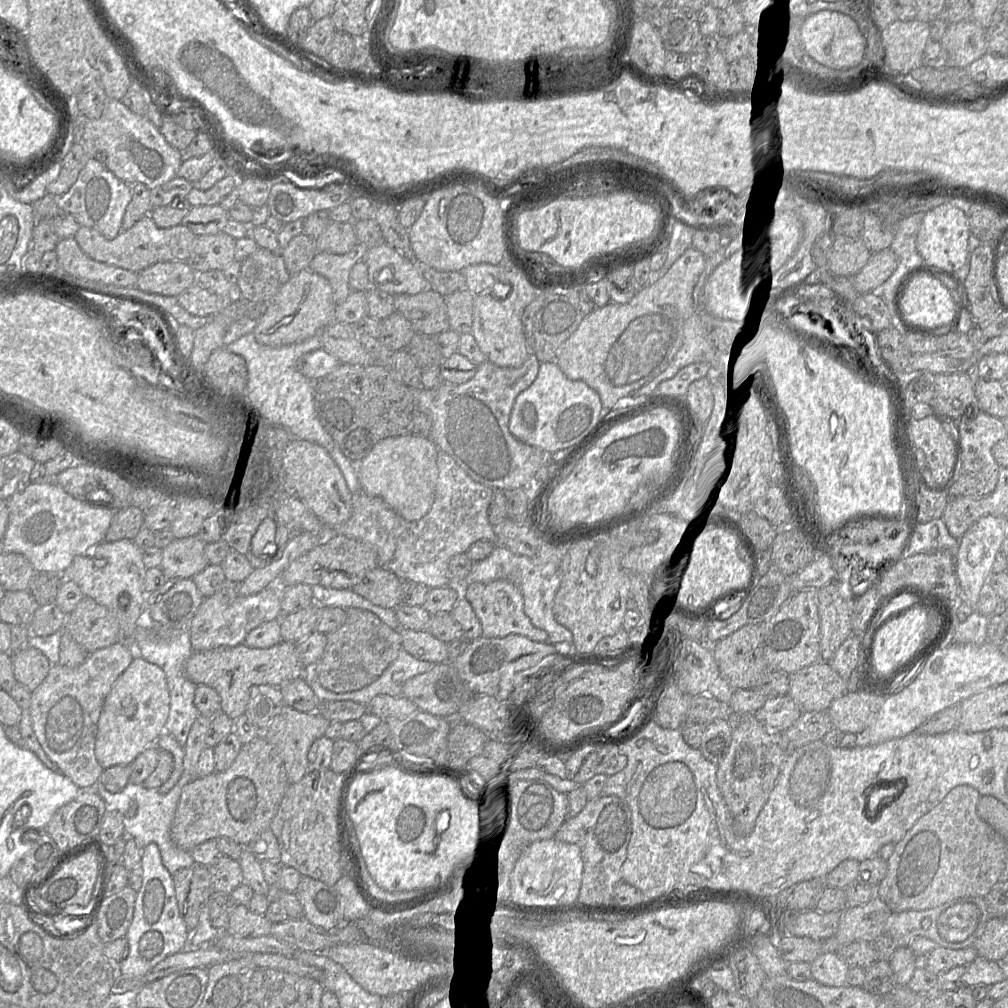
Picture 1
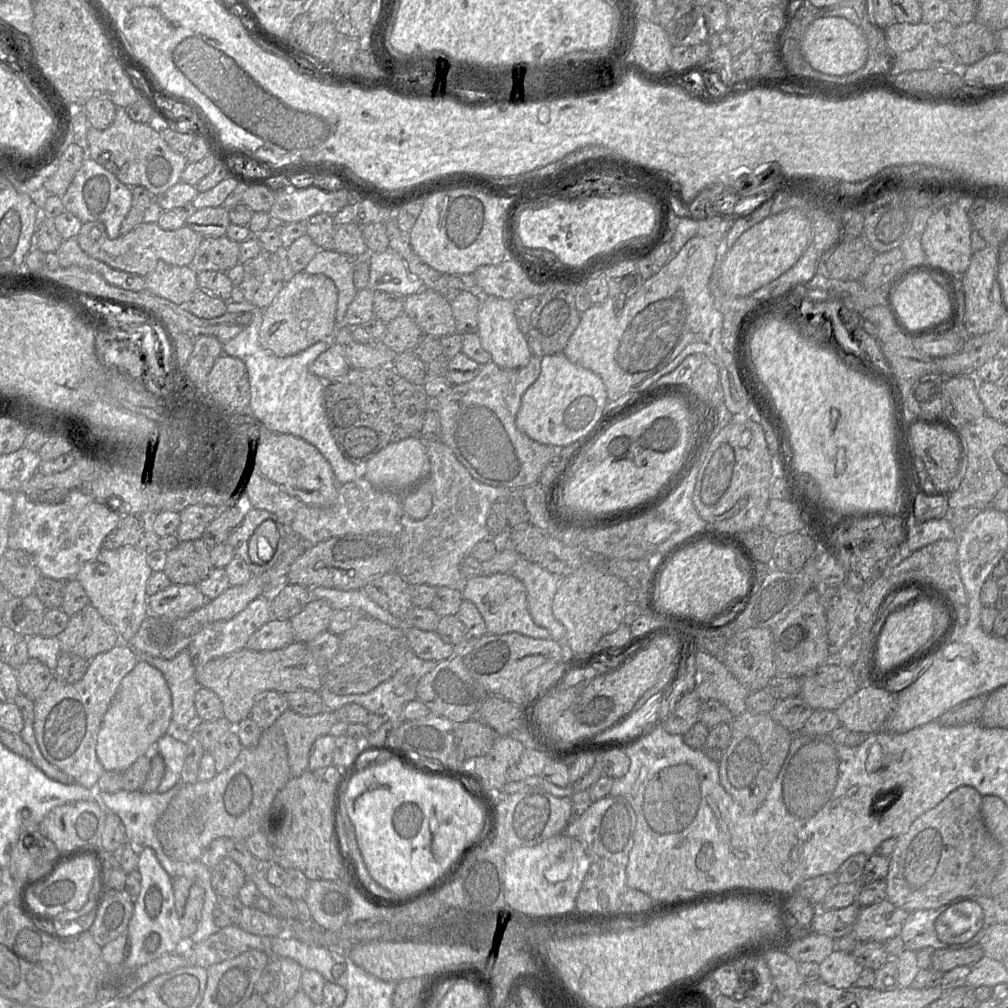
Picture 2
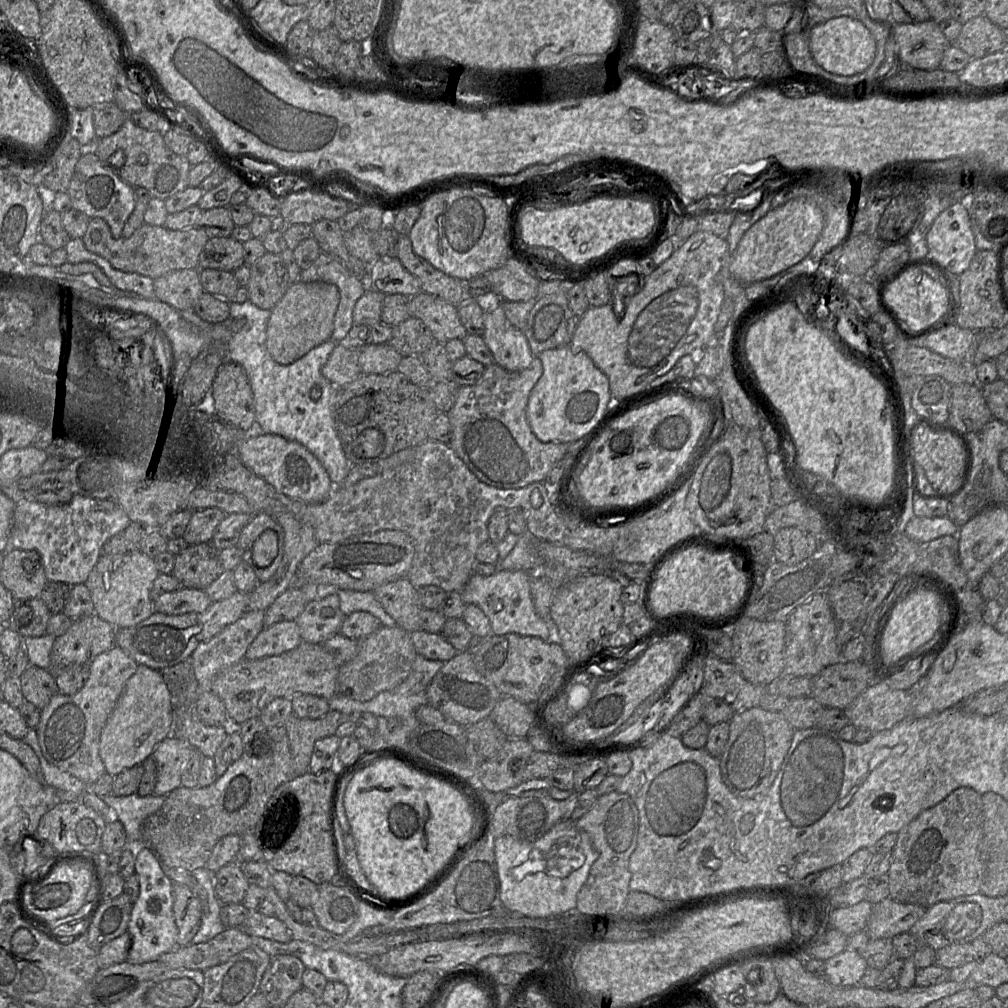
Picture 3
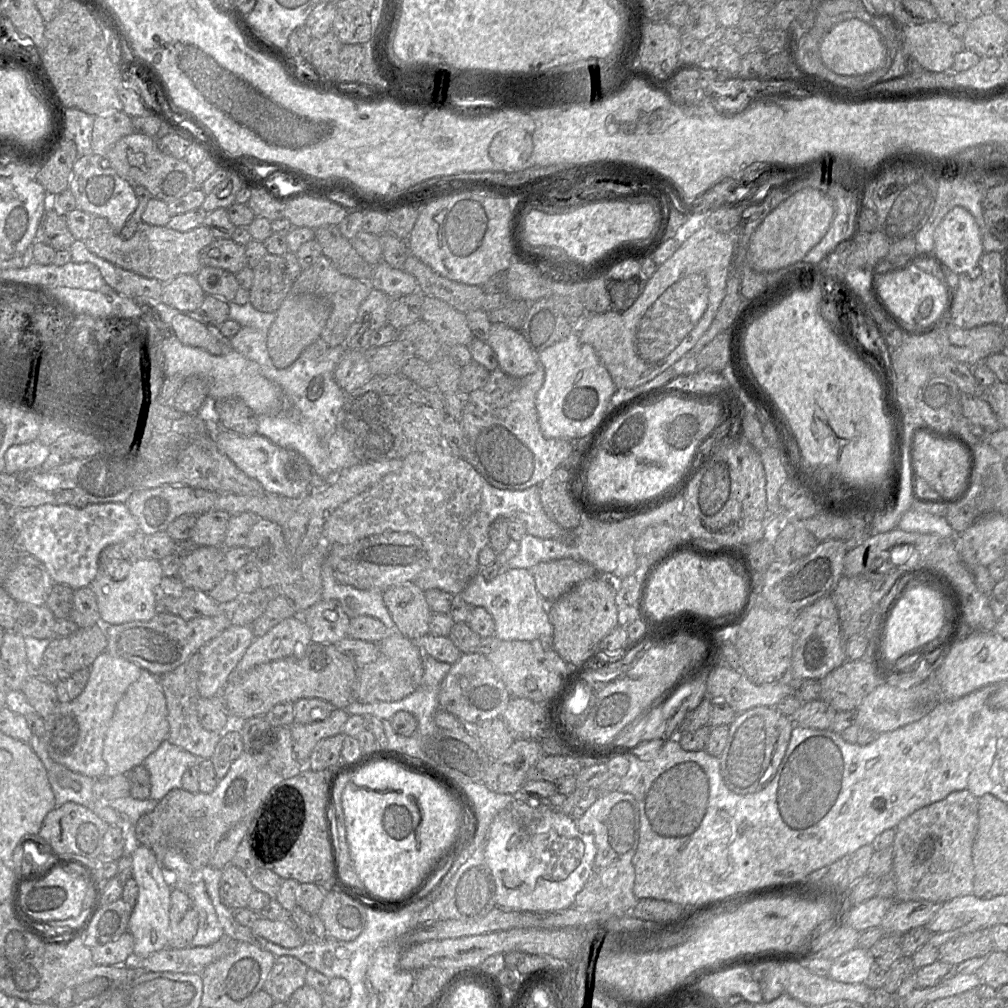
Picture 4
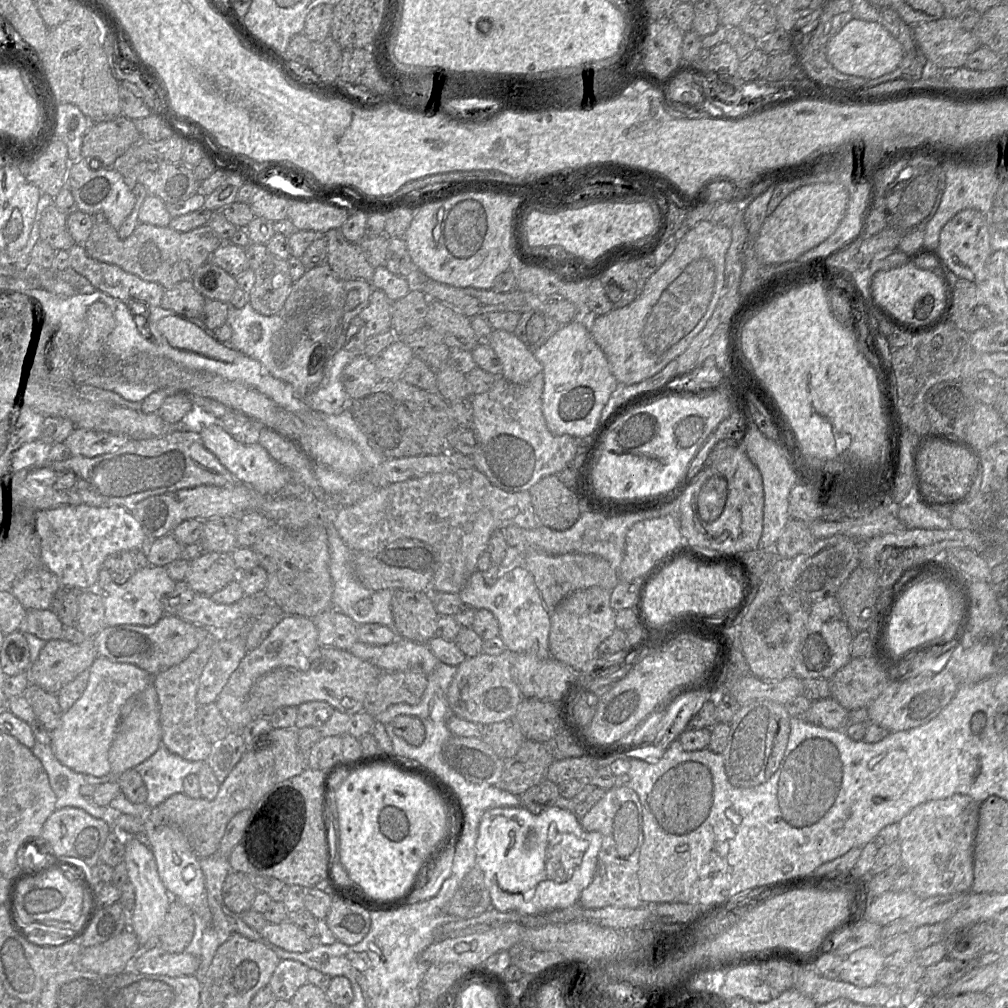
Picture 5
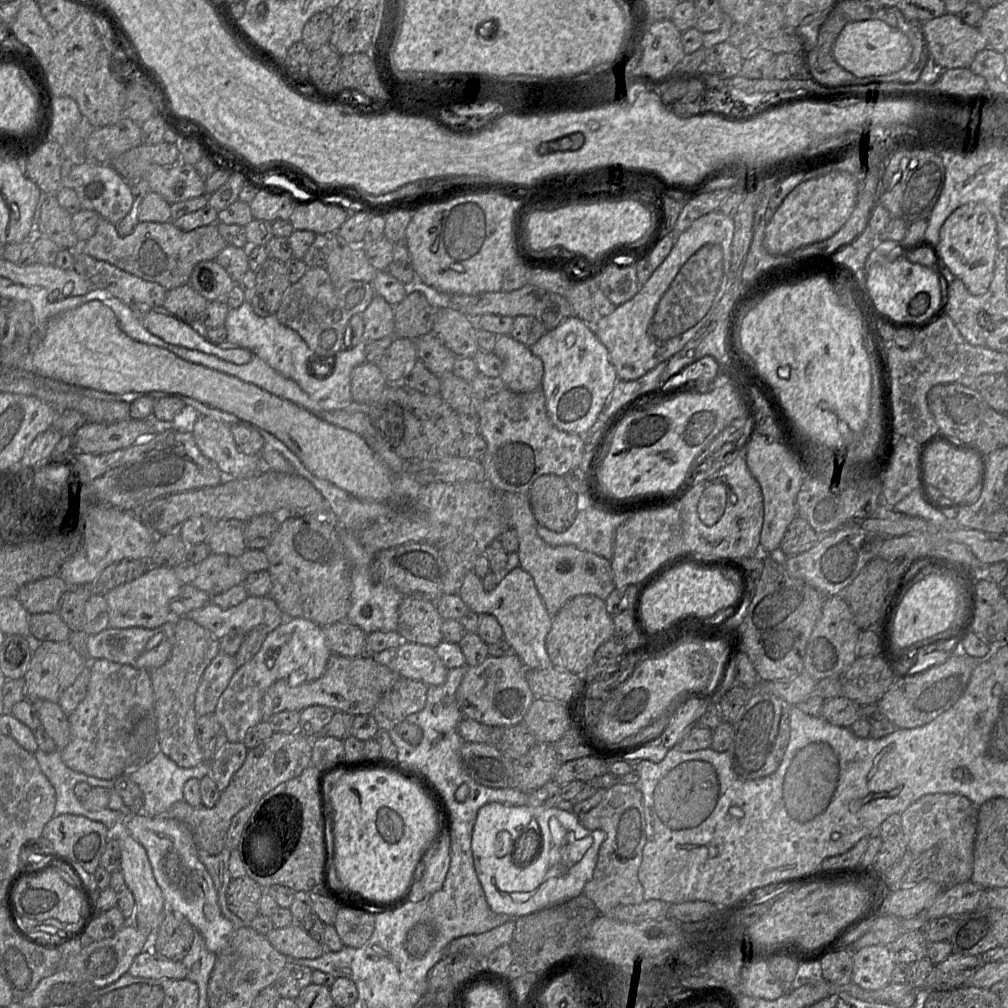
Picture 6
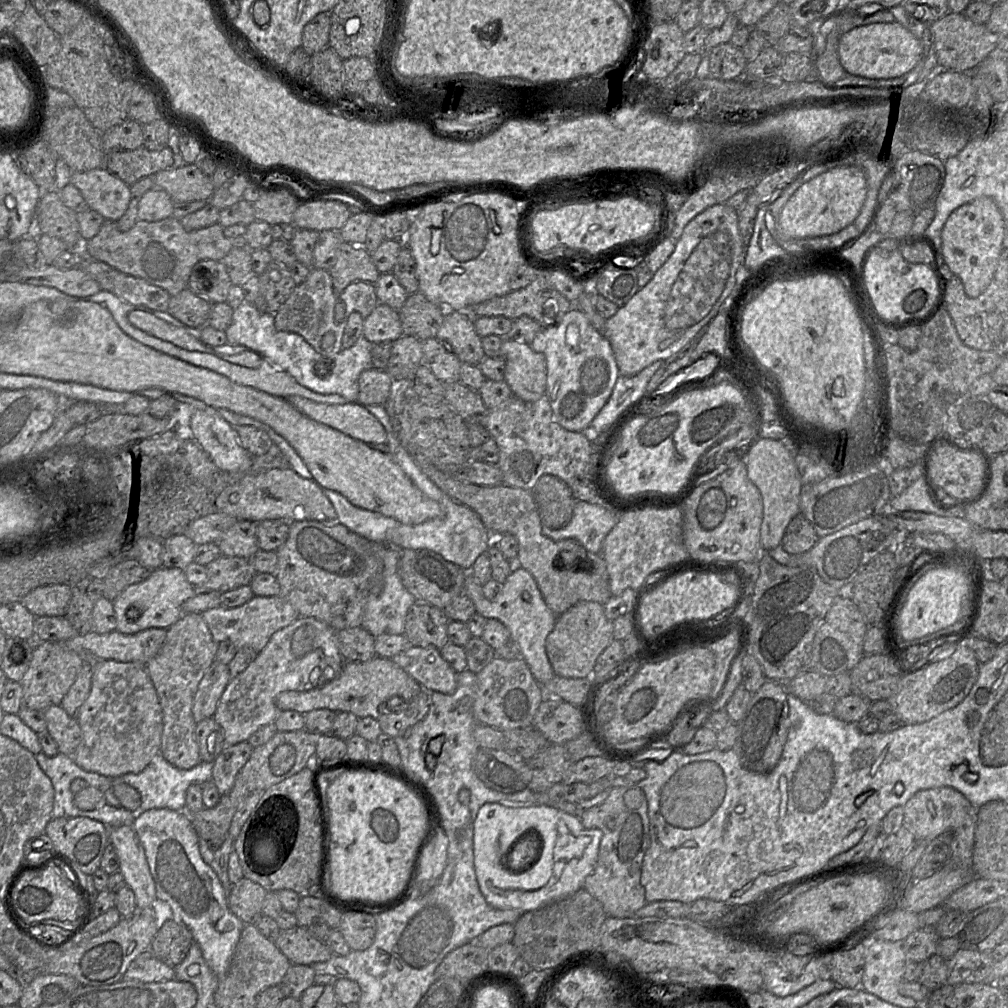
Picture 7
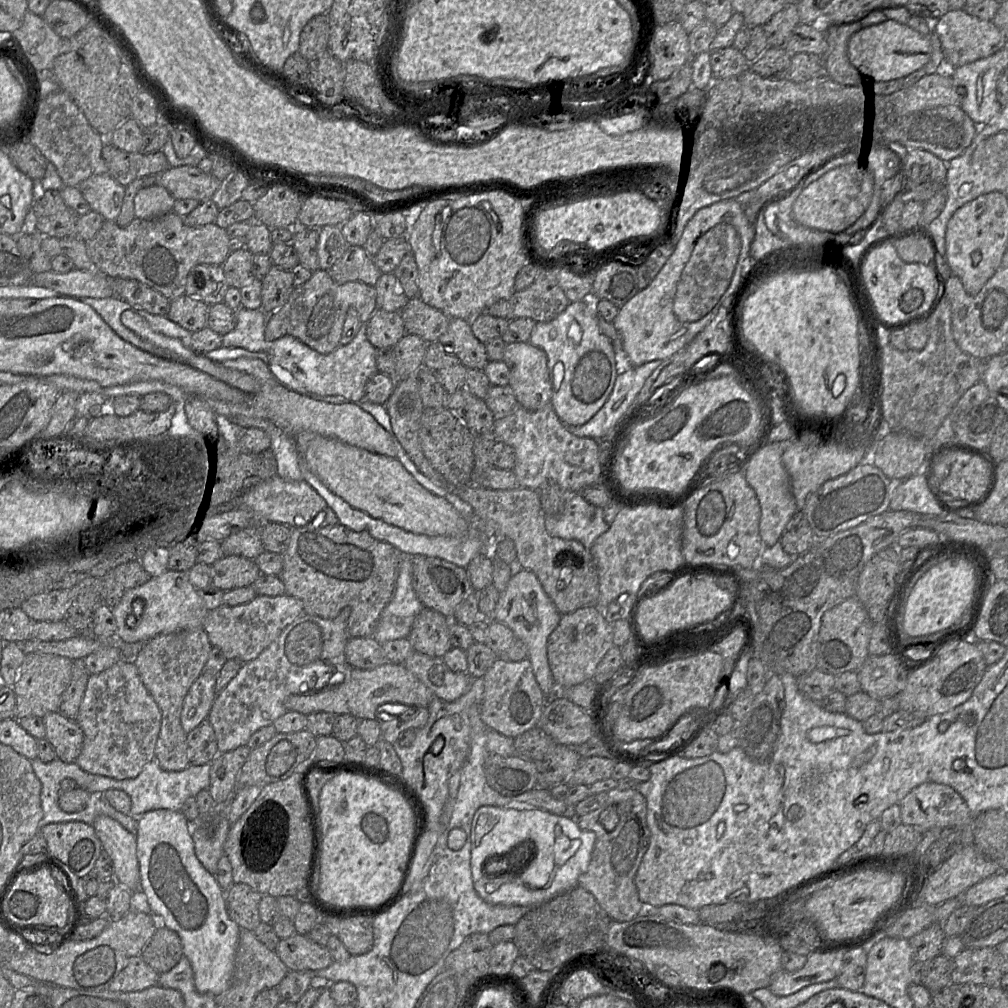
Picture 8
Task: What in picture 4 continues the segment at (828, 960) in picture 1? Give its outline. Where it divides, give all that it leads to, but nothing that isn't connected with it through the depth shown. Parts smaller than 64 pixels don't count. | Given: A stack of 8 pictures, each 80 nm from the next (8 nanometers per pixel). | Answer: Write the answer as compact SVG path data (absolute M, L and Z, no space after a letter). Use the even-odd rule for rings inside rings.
M856 947L832 961L829 977L844 983L864 983L873 966L869 949Z

